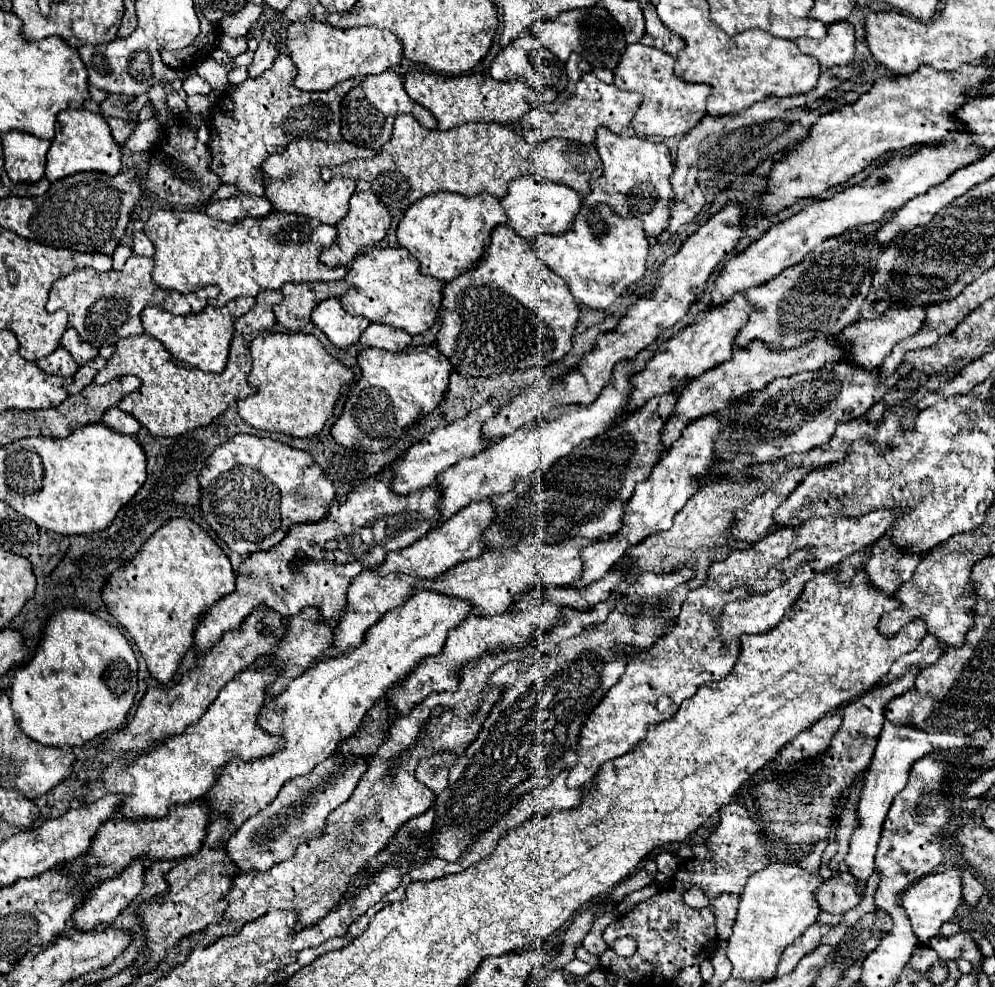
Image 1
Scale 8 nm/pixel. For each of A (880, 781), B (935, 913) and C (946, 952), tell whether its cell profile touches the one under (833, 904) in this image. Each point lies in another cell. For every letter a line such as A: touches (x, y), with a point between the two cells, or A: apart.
A: touches (855, 884)
B: apart
C: apart

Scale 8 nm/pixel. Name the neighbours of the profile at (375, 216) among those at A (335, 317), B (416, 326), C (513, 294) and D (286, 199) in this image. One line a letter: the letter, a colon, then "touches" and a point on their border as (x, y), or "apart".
A: apart
B: touches (359, 253)
C: apart
D: touches (348, 210)

